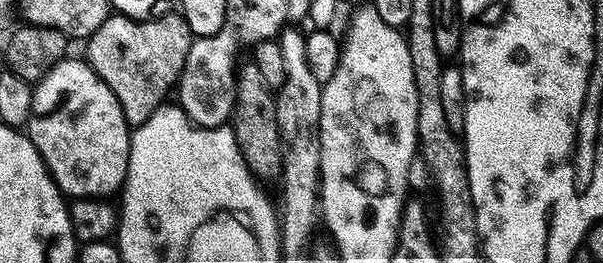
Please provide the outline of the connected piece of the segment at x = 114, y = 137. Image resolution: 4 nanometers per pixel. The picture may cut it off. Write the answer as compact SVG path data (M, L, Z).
M66 57L60 60L34 84L33 109L25 134L33 141L37 153L41 153L53 181L64 196L72 200L111 197L114 191L116 194L122 188L123 179L127 176L131 131L117 97L113 97L113 89L97 77L90 63L79 59Z

